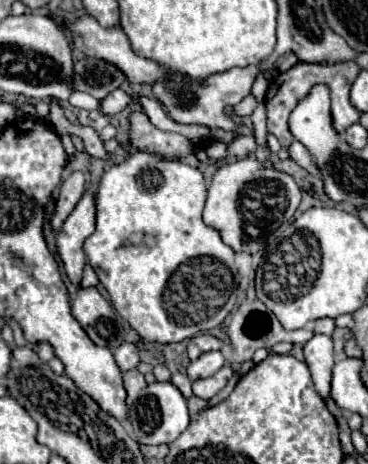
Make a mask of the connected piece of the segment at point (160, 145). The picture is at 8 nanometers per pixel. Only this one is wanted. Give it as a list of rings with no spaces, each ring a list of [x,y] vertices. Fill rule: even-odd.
[[[144,112],[132,114],[132,150],[150,150],[152,154],[172,158],[172,156],[184,156],[194,152],[194,144],[186,140],[182,134],[174,132],[162,132],[156,126],[150,124],[148,116]]]

